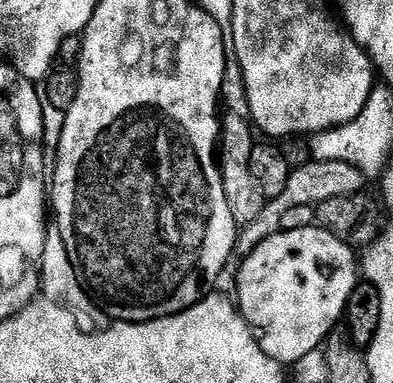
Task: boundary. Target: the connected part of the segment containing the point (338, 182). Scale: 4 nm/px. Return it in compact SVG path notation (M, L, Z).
M308 161L303 167L294 168L289 181L285 185L284 192L277 198L266 200L262 207L261 215L238 232L234 256L241 261L246 259L261 241L265 241L281 231L281 217L285 213L289 213L290 209L295 209L299 205L315 207L321 201L329 201L333 197L357 195L364 190L362 187L363 171L355 163L346 163L345 161Z

